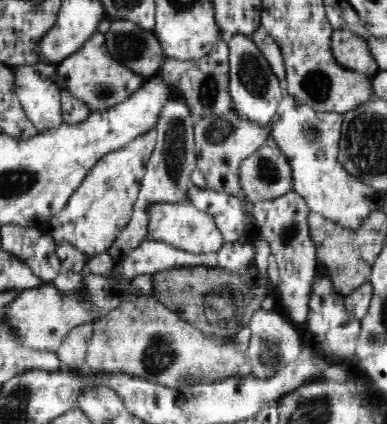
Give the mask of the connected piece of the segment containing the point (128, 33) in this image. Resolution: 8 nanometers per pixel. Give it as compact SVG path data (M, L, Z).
M111 19L109 30L104 36L109 53L119 64L144 76L145 79L159 74L165 55L153 31L140 29L136 23L129 20Z

